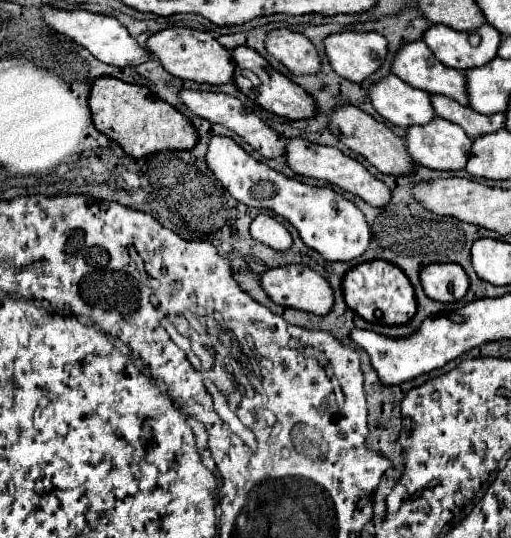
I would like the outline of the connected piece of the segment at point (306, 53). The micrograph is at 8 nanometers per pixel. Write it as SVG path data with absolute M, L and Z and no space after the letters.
M279 28L267 36L267 50L293 74L317 74L321 58L317 48L299 32Z

